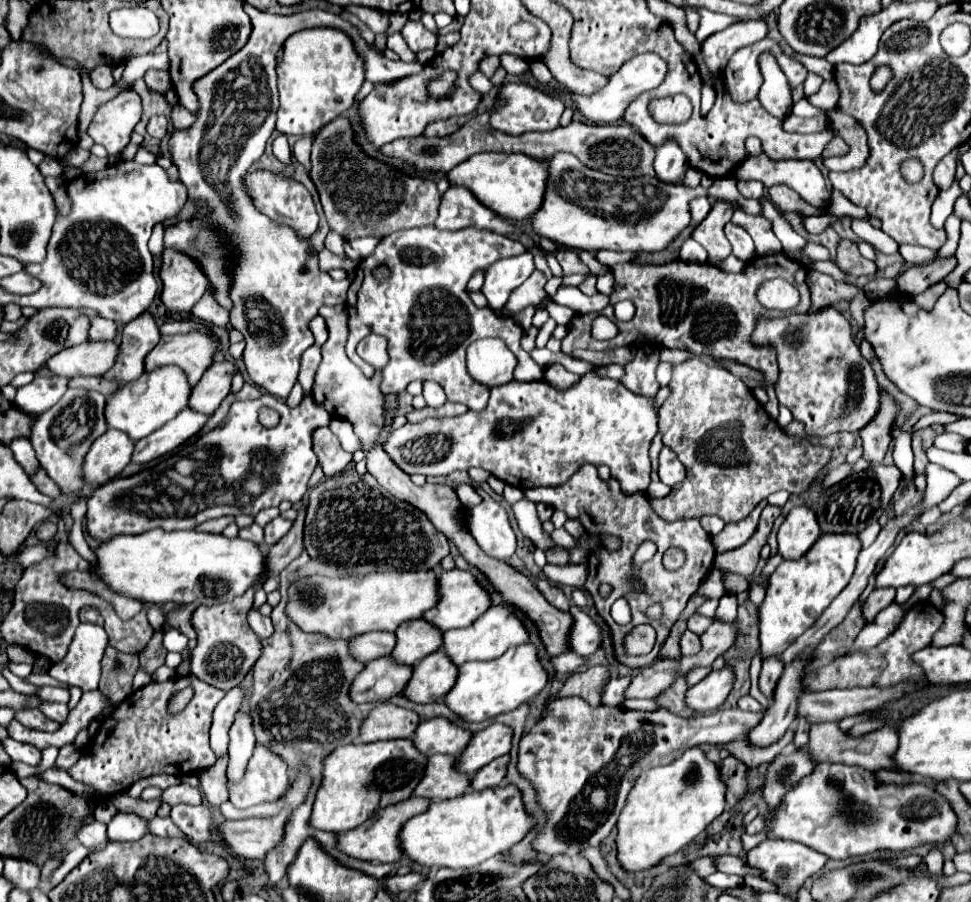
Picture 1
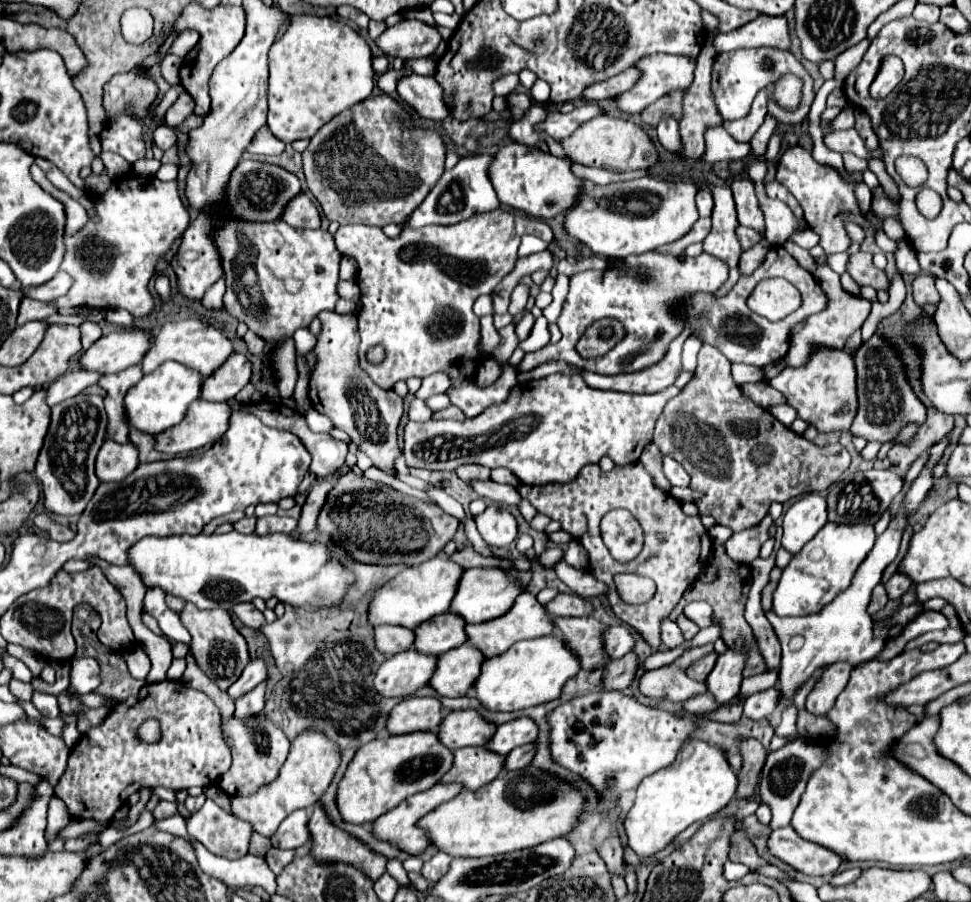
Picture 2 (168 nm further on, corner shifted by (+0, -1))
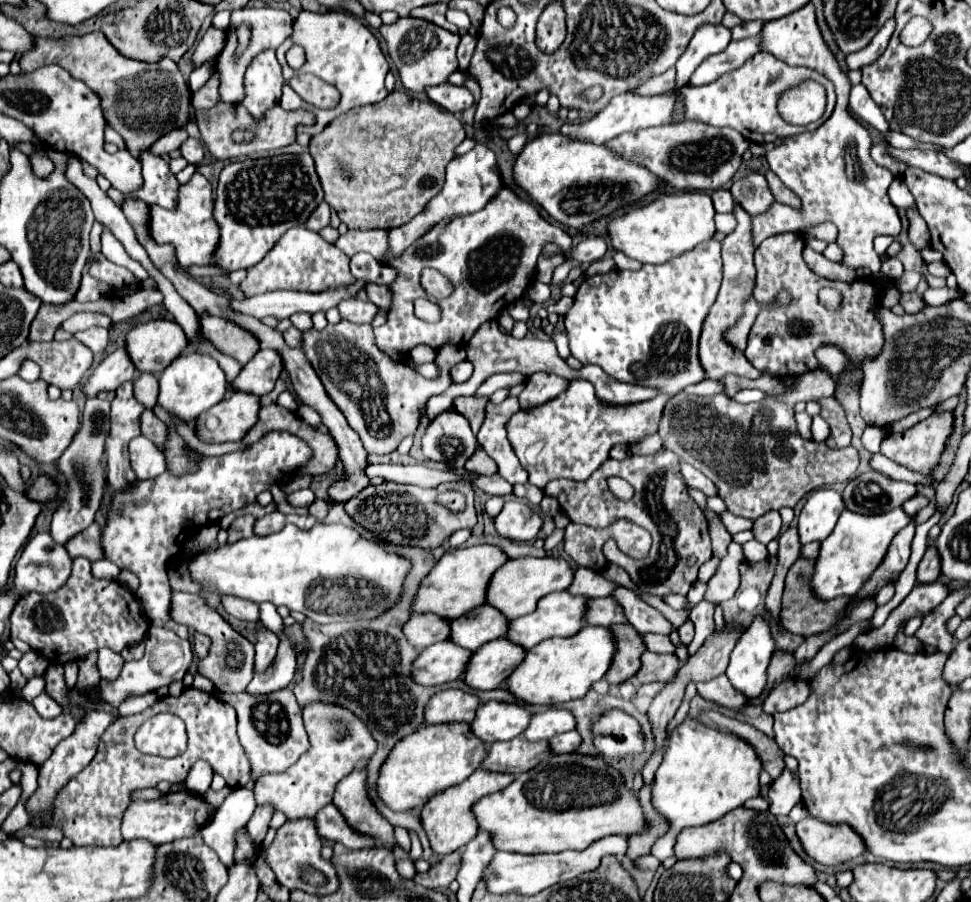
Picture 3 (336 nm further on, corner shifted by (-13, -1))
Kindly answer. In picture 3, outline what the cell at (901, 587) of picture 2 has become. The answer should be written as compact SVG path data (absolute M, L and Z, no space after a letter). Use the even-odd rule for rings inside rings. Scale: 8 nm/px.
M930 545L918 565L918 581L920 583L932 583L940 577L940 555L936 545Z

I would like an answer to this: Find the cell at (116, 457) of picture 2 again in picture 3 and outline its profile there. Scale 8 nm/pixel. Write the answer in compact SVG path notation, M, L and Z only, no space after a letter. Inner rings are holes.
M134 437L130 441L130 463L138 479L156 479L166 471L166 461L162 451L146 437Z

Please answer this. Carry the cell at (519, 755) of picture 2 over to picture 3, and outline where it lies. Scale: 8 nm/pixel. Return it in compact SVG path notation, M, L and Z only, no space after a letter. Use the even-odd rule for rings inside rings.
M568 731L568 733L560 733L556 737L552 737L548 741L552 745L552 753L572 753L572 751L578 751L582 739L578 735L578 731Z

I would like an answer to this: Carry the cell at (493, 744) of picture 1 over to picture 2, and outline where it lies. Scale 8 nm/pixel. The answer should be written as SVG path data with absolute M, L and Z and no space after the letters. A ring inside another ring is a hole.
M519 717L499 725L485 747L497 755L507 755L513 747L527 745L535 737L537 737L537 725L529 717Z

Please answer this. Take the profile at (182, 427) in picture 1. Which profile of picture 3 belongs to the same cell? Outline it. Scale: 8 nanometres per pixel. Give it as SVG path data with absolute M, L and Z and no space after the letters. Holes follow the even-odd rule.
M236 391L196 419L196 435L206 443L242 441L242 437L256 425L260 411L260 397Z

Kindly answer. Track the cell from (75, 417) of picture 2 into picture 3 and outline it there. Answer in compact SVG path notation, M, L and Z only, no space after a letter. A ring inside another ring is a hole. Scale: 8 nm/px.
M98 397L88 399L84 407L82 427L78 429L68 451L64 451L64 455L58 459L58 469L66 475L70 489L68 497L58 505L50 525L50 535L58 545L64 545L74 535L82 533L86 527L94 523L94 515L100 507L100 499L104 493L104 437L108 435L108 413L108 401L102 401Z

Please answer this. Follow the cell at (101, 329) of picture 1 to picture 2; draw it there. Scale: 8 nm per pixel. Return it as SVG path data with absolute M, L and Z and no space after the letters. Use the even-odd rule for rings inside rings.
M85 321L81 325L81 341L83 341L83 349L89 349L99 337L101 337L101 327L97 323L91 323L91 321Z

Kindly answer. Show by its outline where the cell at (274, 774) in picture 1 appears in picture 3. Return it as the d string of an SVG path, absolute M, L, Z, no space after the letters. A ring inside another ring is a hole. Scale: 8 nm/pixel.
M284 687L266 695L250 695L244 691L232 697L224 695L224 701L238 713L238 737L252 763L252 779L264 773L282 773L308 751L310 743L302 725L302 709L292 689Z

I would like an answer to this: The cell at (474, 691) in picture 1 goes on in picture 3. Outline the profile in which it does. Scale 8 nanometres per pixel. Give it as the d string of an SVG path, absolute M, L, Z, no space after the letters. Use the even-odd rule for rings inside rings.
M582 627L576 635L560 639L552 637L532 647L526 655L526 661L516 667L508 677L508 689L526 703L556 705L572 699L584 697L590 687L602 679L612 663L616 653L616 641L608 627Z

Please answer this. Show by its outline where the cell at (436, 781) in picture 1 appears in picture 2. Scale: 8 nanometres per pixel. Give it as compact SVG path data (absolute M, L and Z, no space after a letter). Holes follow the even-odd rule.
M463 747L453 755L453 767L441 777L441 783L459 783L463 789L475 791L491 783L503 769L503 757L485 747Z

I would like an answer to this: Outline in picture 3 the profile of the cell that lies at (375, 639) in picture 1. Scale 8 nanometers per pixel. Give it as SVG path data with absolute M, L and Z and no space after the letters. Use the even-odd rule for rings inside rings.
M414 613L410 621L404 625L404 635L408 641L418 649L426 649L438 641L444 641L450 637L450 623L448 619L442 619L434 613Z

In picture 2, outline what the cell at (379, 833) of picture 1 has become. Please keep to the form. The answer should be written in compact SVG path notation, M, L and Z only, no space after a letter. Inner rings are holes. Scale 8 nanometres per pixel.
M437 783L435 787L431 787L431 789L427 789L427 791L419 793L419 795L407 797L407 801L403 801L401 805L397 805L397 807L391 809L389 813L385 813L385 815L379 817L377 821L373 821L373 825L371 825L373 837L379 839L379 841L387 841L391 847L395 847L395 849L399 849L399 851L403 851L403 853L421 855L421 853L427 849L429 841L427 841L427 835L425 835L421 829L415 827L415 823L419 821L419 817L423 817L425 813L433 811L433 809L439 807L441 803L451 801L453 797L457 797L457 795L461 793L461 789L463 789L463 787L457 785L457 783L449 783L449 785Z

